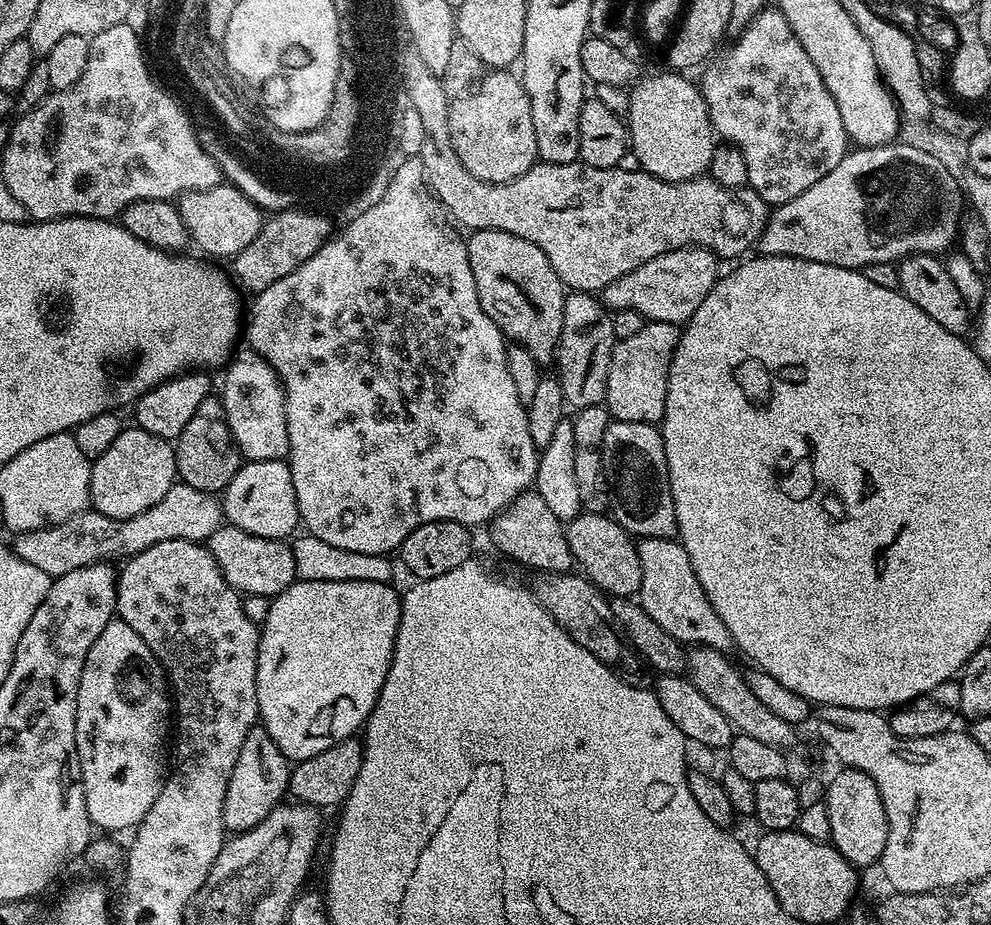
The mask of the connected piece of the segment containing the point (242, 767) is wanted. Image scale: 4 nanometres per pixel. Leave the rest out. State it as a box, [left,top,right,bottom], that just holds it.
[222,726,290,834]

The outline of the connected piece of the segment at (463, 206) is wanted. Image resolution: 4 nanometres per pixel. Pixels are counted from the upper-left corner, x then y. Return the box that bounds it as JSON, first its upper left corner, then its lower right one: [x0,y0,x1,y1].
[404,58,770,293]

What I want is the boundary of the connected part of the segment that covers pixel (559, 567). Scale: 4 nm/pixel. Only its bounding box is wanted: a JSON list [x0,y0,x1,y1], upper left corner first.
[491,490,574,574]

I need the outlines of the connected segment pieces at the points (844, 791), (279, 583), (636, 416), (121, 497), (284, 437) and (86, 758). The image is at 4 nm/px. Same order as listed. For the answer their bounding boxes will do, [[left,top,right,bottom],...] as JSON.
[[823,767,886,870],[206,522,296,596],[604,320,681,425],[91,426,177,518],[224,350,288,461],[76,618,170,834]]

